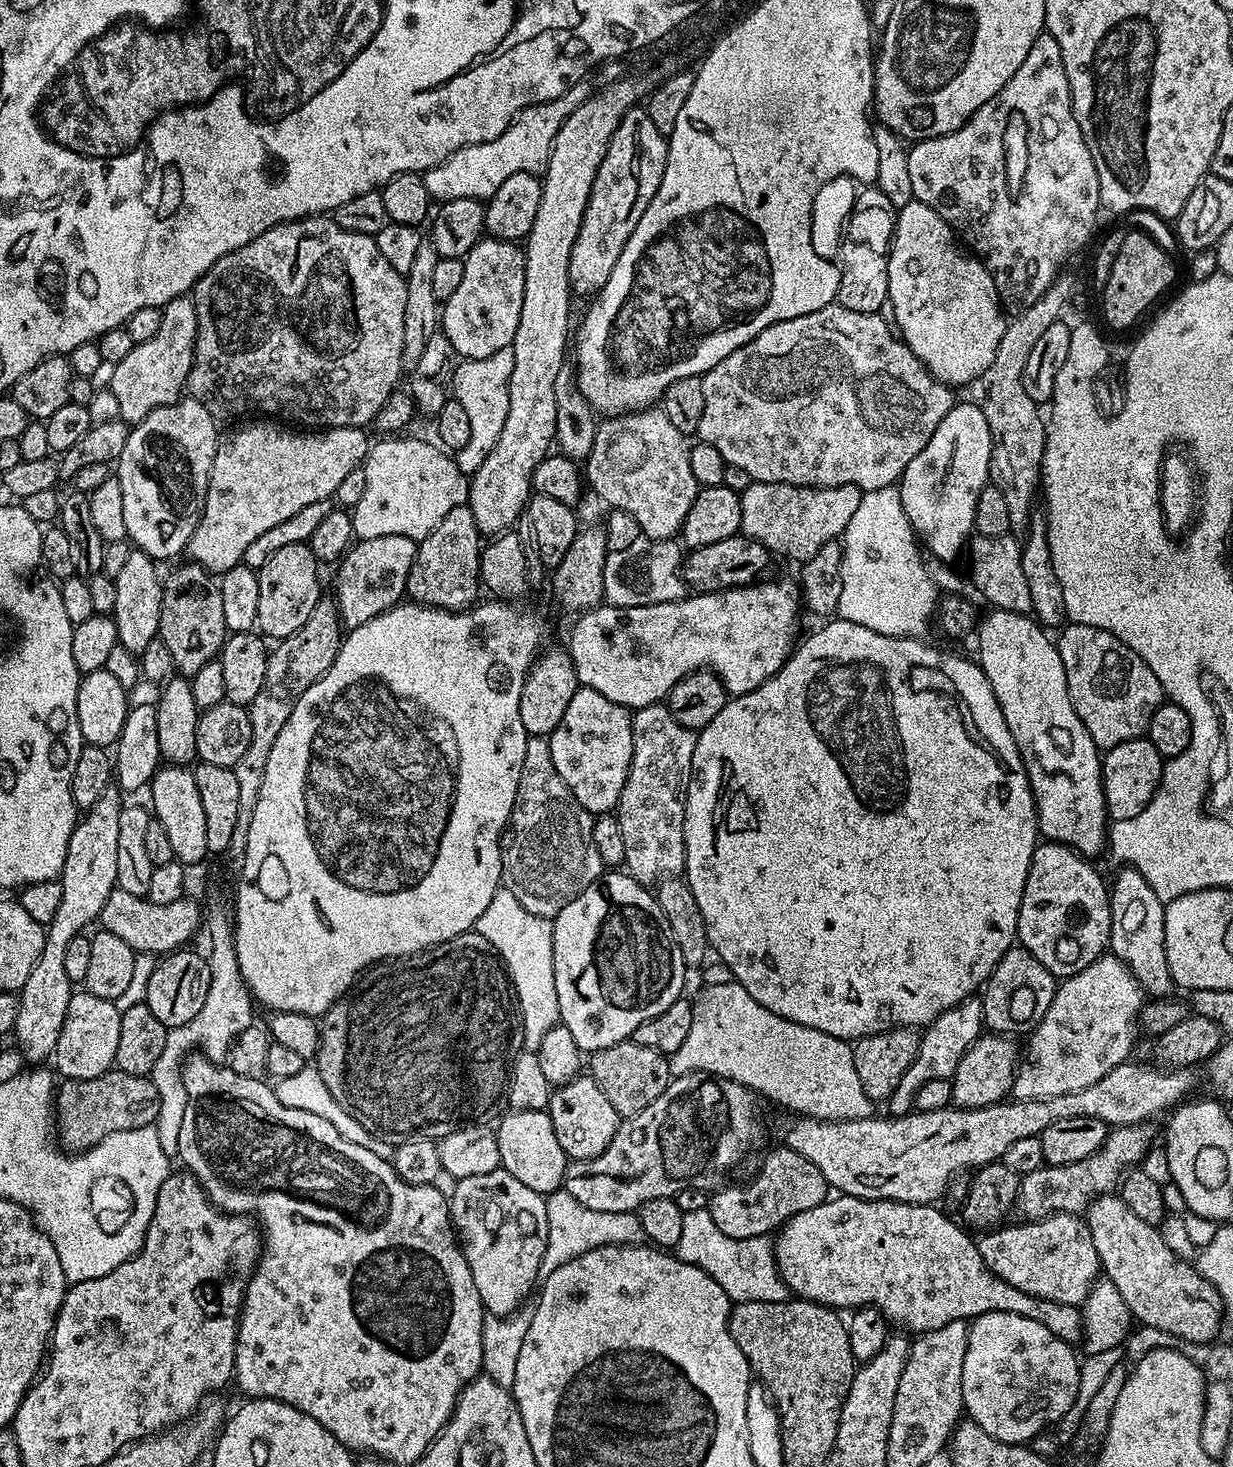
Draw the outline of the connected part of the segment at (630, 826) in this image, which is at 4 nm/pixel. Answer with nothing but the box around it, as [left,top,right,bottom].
[614,703,697,886]

